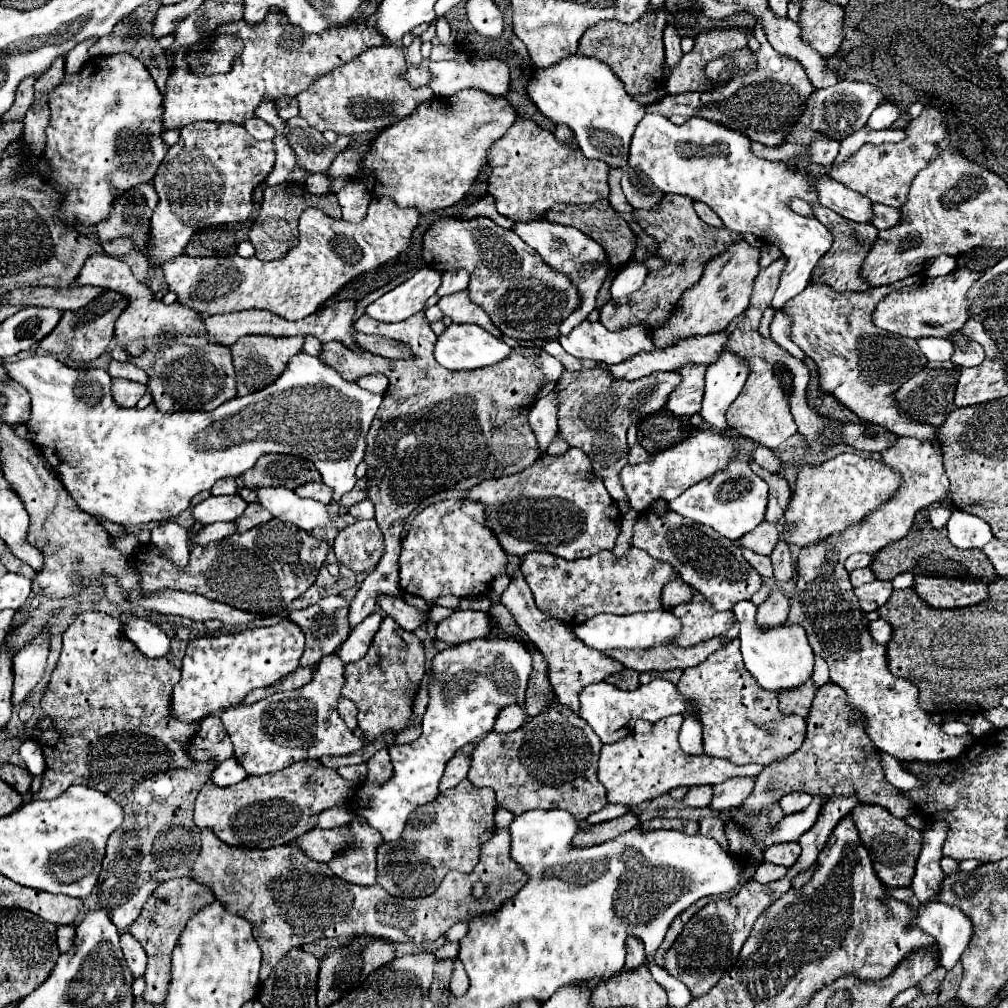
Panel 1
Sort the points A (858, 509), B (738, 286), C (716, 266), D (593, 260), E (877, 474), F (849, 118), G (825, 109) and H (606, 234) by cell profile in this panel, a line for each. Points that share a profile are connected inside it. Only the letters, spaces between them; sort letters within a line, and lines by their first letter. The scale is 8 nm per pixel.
A E
B C
D
F G
H

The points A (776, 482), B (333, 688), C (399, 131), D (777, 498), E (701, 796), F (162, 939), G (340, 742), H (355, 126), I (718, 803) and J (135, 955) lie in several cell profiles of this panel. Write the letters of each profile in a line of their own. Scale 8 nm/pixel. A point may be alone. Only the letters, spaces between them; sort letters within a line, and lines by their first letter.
A D
B G
C
E
F
H
I
J

